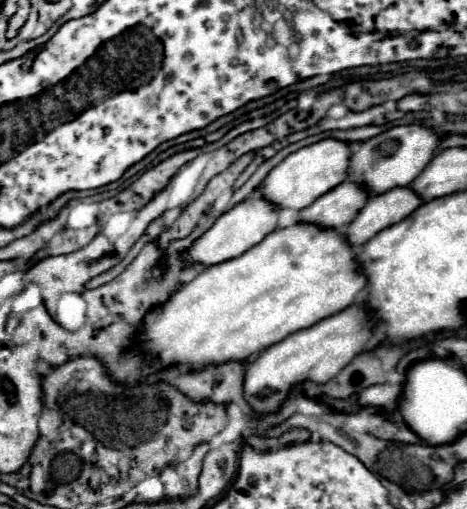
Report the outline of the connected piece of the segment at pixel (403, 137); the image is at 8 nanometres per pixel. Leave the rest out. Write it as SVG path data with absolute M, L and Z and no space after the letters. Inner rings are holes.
M398 125L368 141L352 143L352 159L348 175L352 181L364 185L372 195L390 191L394 187L410 185L438 153L440 137L432 127L424 125Z

